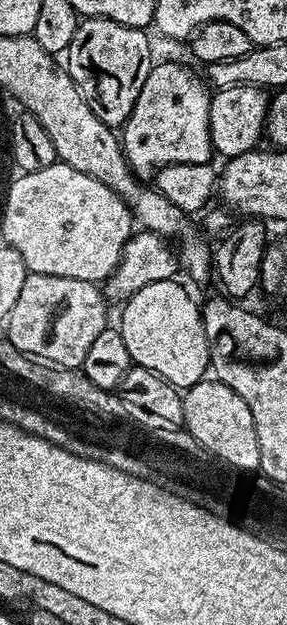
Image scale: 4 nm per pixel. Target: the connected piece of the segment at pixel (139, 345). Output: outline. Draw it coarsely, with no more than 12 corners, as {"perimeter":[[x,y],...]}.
{"perimeter":[[171,279],[121,306],[134,365],[180,391],[207,376],[199,302]]}

